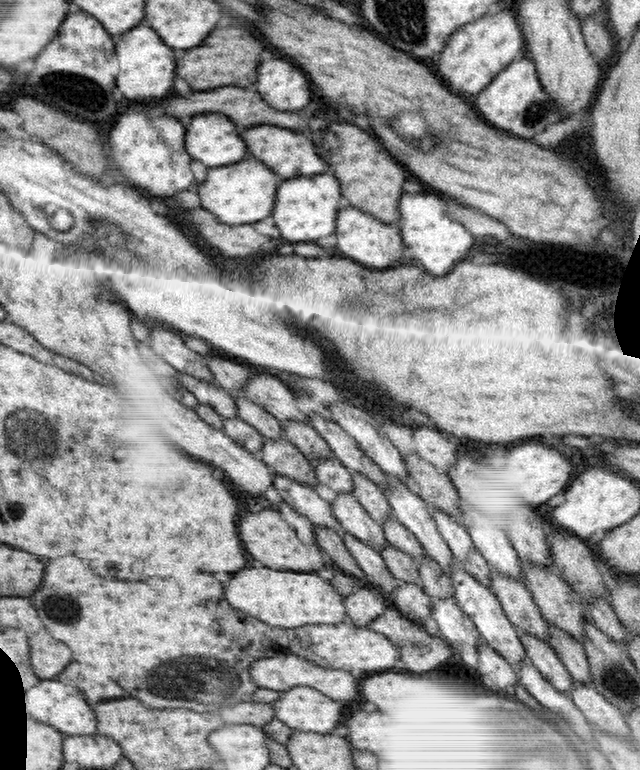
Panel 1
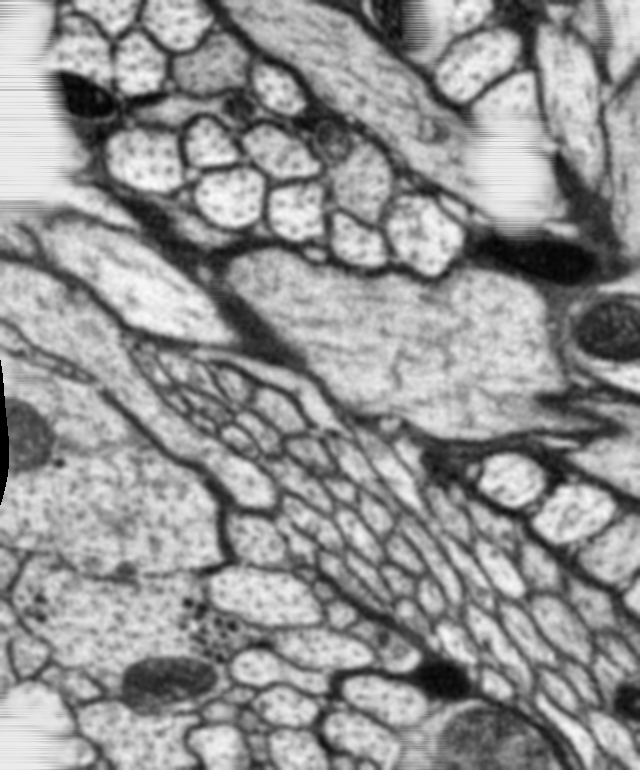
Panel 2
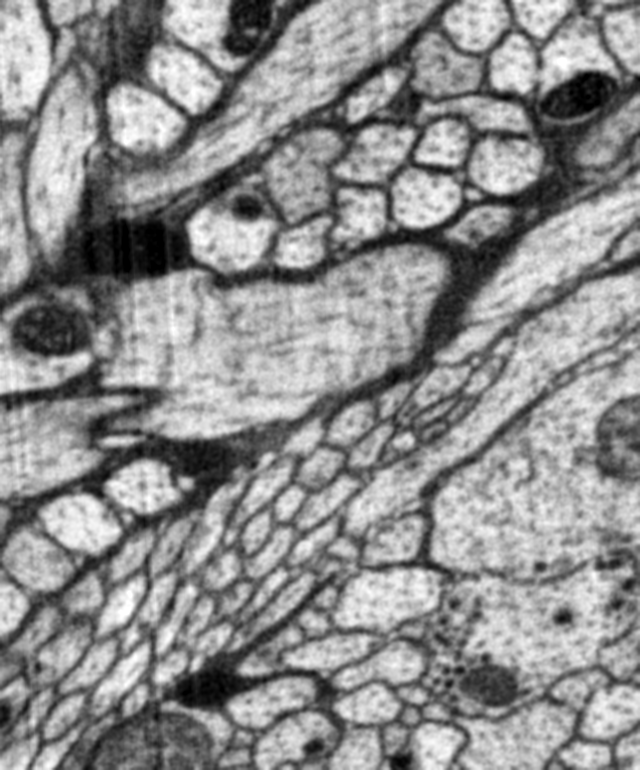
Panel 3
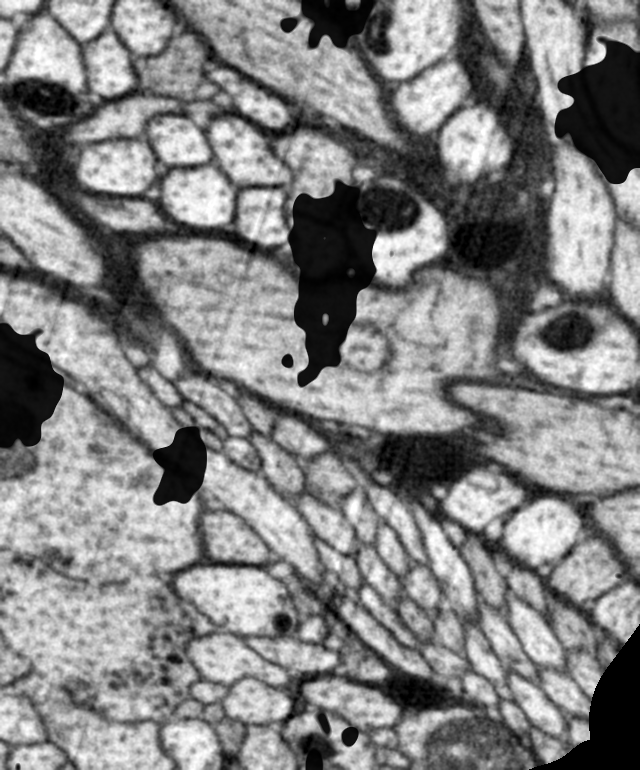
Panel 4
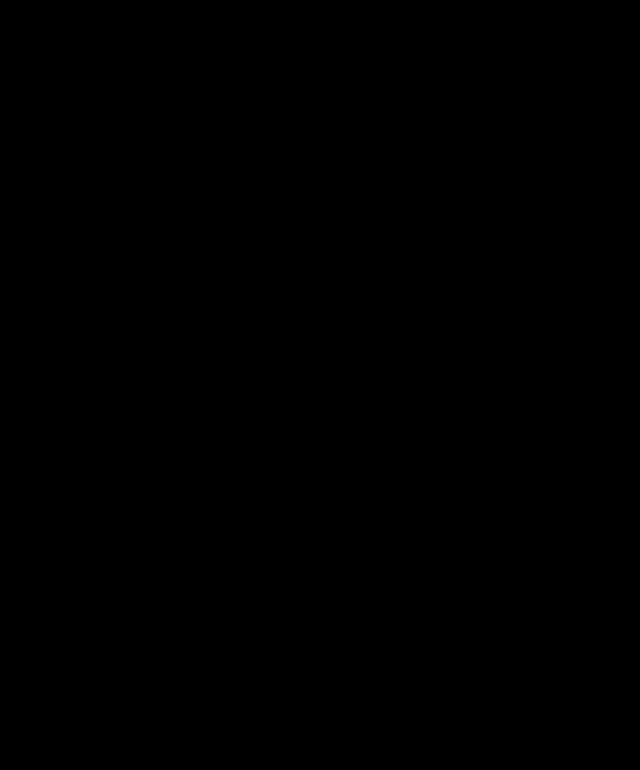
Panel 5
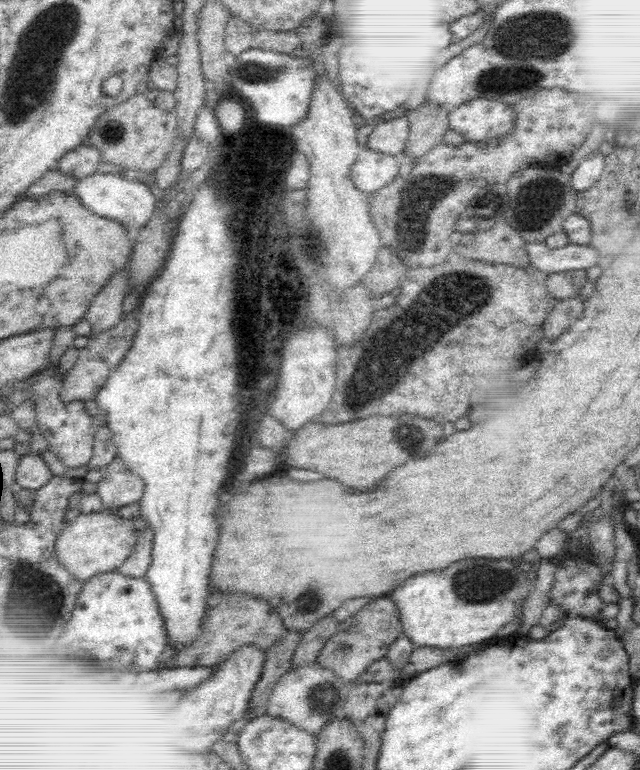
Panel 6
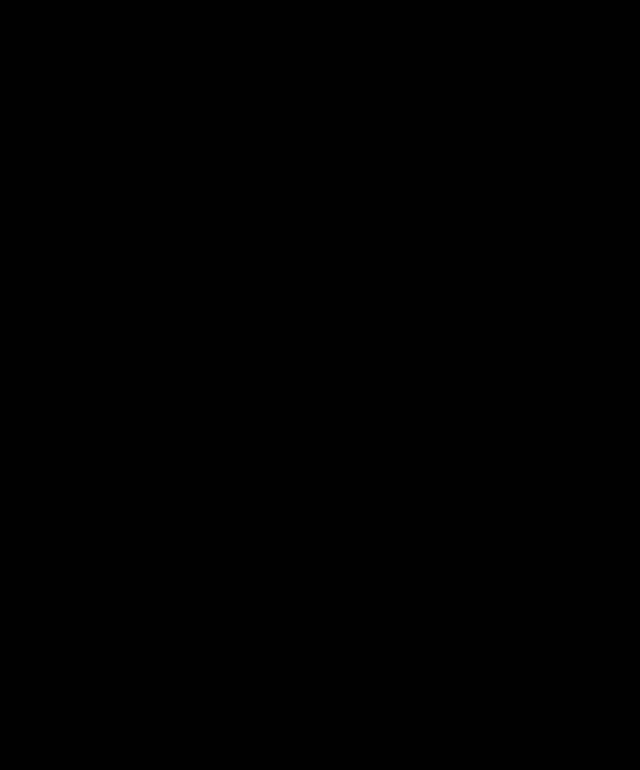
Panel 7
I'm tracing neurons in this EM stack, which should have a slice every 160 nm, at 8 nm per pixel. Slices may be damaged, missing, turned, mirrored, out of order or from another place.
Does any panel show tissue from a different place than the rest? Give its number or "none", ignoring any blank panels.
6

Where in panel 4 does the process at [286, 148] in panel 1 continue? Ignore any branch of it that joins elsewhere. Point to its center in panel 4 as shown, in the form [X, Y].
[242, 151]

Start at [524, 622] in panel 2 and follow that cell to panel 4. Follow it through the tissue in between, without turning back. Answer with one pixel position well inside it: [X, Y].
[558, 686]

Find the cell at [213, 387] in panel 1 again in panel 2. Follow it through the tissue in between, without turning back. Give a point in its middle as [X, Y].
[203, 404]

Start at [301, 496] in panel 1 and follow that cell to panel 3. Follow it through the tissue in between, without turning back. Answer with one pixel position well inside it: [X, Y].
[308, 544]

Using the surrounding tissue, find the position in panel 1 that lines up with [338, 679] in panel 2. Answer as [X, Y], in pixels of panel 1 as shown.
[346, 681]

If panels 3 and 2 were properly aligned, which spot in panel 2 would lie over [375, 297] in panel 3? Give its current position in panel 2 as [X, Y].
[264, 297]

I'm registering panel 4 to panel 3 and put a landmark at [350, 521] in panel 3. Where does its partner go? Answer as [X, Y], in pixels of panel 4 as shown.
[289, 521]

